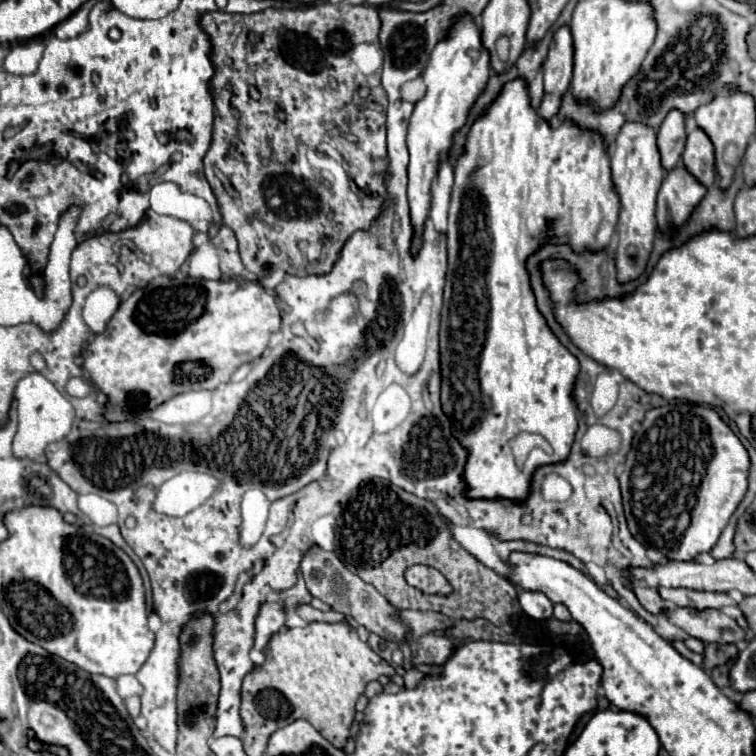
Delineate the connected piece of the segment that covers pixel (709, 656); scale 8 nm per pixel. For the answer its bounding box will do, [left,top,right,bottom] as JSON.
[703,644,739,670]

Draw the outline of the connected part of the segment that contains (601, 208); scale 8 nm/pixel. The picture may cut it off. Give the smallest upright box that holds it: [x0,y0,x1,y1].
[439,80,619,500]

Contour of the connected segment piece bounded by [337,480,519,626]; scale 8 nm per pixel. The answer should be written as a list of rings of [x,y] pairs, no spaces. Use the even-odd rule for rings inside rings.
[[[377,480],[375,490],[371,484],[363,484],[361,488],[359,496],[347,504],[343,514],[345,522],[337,534],[337,554],[353,574],[373,584],[393,606],[409,610],[435,610],[451,620],[487,618],[495,626],[507,624],[509,618],[519,612],[515,586],[485,568],[477,558],[461,548],[433,502],[421,500],[387,480]],[[373,554],[389,556],[373,566]],[[413,564],[437,568],[451,584],[451,596],[429,596],[419,588],[409,586],[403,574]]]

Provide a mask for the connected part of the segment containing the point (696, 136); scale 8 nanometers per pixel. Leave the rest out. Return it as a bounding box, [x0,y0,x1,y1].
[681,128,715,188]

